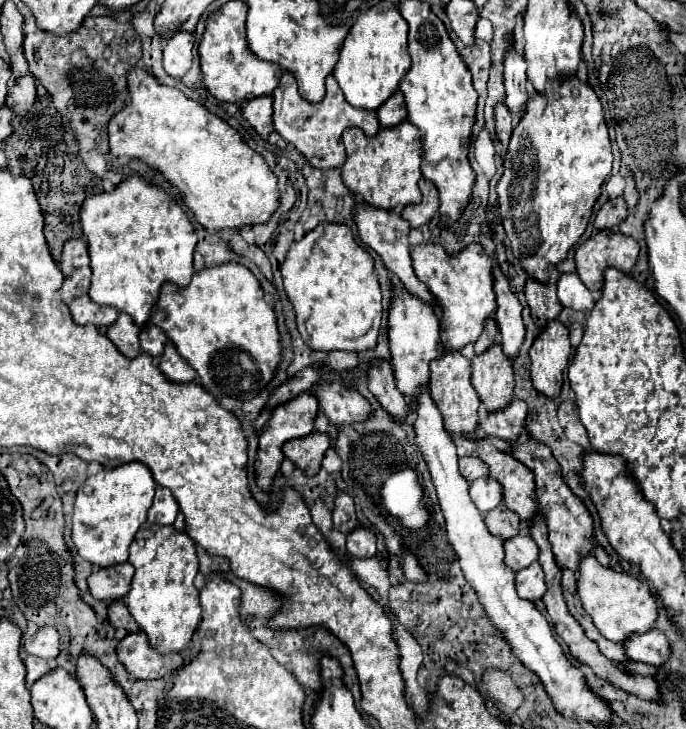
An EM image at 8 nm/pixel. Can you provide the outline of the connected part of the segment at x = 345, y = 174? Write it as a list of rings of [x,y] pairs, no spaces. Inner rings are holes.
[[[404,121],[398,127],[380,129],[374,137],[366,137],[364,131],[352,127],[342,133],[342,141],[348,155],[342,167],[342,181],[352,193],[360,195],[368,205],[380,209],[420,203],[422,195],[418,189],[418,179],[422,177],[422,139],[418,127]]]

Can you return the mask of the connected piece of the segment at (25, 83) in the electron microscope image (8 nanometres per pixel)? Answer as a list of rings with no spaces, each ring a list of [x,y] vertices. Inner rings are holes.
[[[24,73],[14,79],[14,85],[6,97],[6,105],[14,107],[18,115],[24,115],[34,105],[34,99],[36,99],[36,79],[32,73]]]

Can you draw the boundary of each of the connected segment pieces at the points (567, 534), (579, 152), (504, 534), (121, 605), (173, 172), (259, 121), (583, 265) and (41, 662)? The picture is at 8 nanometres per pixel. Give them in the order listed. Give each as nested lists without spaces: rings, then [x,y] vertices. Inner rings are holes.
[[[526,439],[524,443],[512,441],[512,455],[514,455],[514,459],[518,459],[520,463],[524,463],[528,469],[534,471],[536,495],[538,495],[540,511],[546,517],[546,525],[548,525],[548,531],[550,531],[550,543],[552,543],[552,551],[554,551],[558,567],[578,571],[580,559],[588,557],[588,555],[594,555],[602,565],[608,567],[610,557],[596,543],[594,527],[592,527],[592,517],[590,517],[586,505],[566,487],[566,483],[564,483],[564,479],[560,475],[560,465],[554,459],[554,455],[550,453],[550,449],[544,443],[538,443],[536,439]]]
[[[576,77],[570,81],[554,79],[546,95],[534,93],[528,103],[526,115],[520,119],[512,133],[508,153],[504,155],[504,175],[498,181],[498,205],[504,231],[512,243],[512,253],[520,261],[528,277],[546,283],[544,269],[558,265],[566,259],[568,251],[580,241],[586,231],[592,207],[600,197],[602,185],[612,171],[612,151],[608,139],[608,127],[600,99],[590,85],[582,85]]]
[[[500,503],[494,511],[490,511],[484,521],[486,521],[490,533],[504,541],[520,533],[520,517],[514,511],[510,511],[504,503]]]
[[[122,599],[120,601],[112,601],[108,605],[108,621],[110,621],[112,627],[124,627],[126,631],[138,631],[140,629]]]
[[[134,67],[128,75],[130,103],[126,109],[110,121],[110,153],[116,157],[128,157],[146,163],[154,173],[160,173],[178,193],[184,197],[186,207],[194,213],[194,219],[210,233],[214,231],[240,231],[246,225],[268,223],[278,209],[278,179],[266,165],[266,161],[248,147],[242,135],[232,129],[226,121],[204,109],[200,103],[188,99],[182,91],[166,87],[156,81],[156,77]]]
[[[256,97],[256,99],[248,101],[242,111],[244,111],[244,117],[248,119],[248,123],[258,131],[258,135],[262,139],[266,139],[268,143],[278,145],[282,149],[286,147],[286,141],[274,131],[272,97]]]
[[[608,229],[598,231],[576,249],[578,277],[590,291],[598,291],[604,285],[606,267],[616,267],[628,275],[636,263],[636,257],[636,239]]]
[[[28,655],[24,659],[24,663],[26,663],[26,671],[28,671],[28,675],[26,675],[28,687],[32,687],[34,681],[38,681],[40,677],[44,677],[46,673],[50,673],[54,669],[52,663],[48,663],[46,659],[38,659],[38,657],[32,657],[32,655]]]

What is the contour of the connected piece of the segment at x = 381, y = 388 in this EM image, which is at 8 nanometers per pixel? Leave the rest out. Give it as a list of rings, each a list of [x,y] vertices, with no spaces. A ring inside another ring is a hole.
[[[382,359],[372,361],[372,365],[368,369],[368,389],[378,399],[382,409],[396,423],[406,421],[406,417],[410,413],[410,407],[408,407],[404,395],[396,387],[394,371],[392,371],[392,365],[388,361],[382,361]]]

